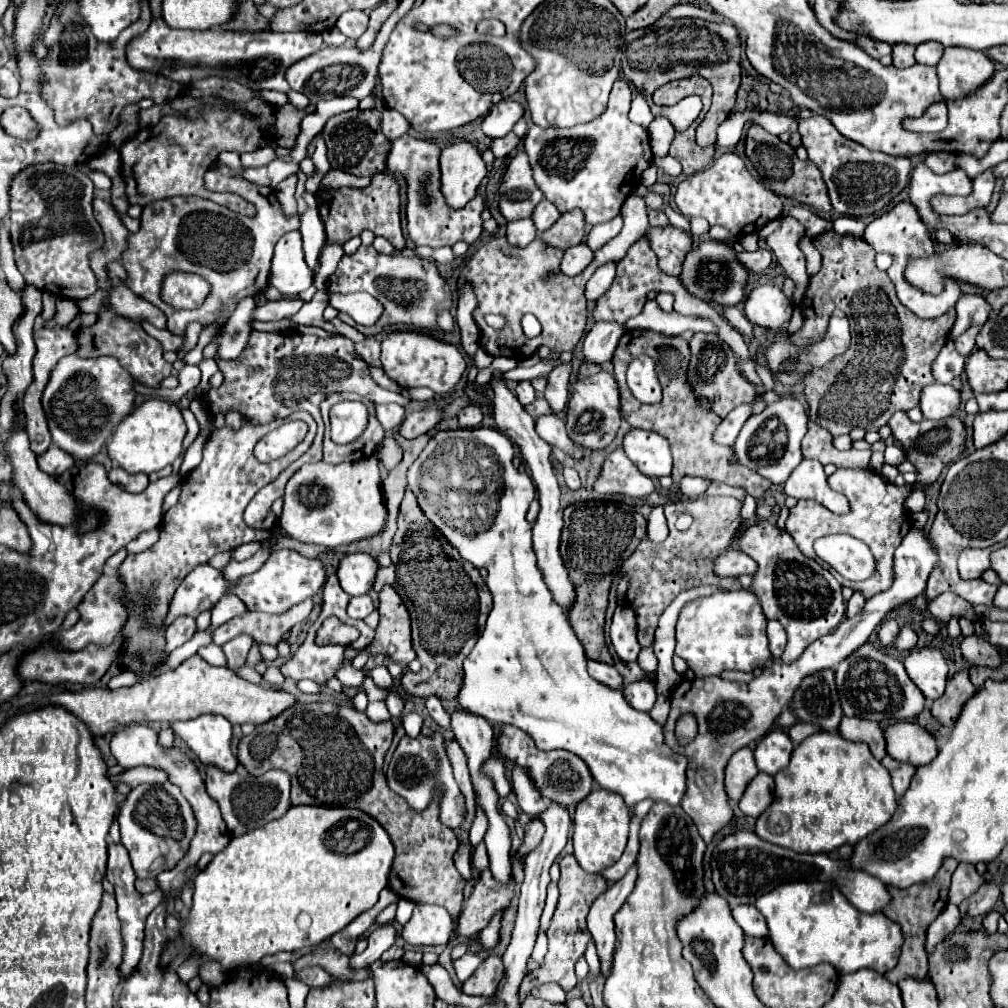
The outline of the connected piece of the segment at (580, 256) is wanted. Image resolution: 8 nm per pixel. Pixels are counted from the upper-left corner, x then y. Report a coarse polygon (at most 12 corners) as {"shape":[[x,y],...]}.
{"shape":[[587,244],[565,250],[561,270],[567,276],[581,274],[593,260]]}

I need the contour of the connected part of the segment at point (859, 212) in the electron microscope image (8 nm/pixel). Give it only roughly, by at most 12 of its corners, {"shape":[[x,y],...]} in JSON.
{"shape":[[799,120],[809,160],[843,216],[869,216],[909,184],[911,160]]}

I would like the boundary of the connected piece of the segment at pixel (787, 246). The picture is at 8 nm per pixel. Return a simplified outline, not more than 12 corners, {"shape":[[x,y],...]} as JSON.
{"shape":[[791,216],[767,236],[785,276],[795,282],[793,304],[803,302],[809,274],[799,240],[805,228]]}

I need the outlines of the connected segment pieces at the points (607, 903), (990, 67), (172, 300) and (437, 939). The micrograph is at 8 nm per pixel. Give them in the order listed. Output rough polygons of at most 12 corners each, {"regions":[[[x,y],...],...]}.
{"regions":[[[637,864],[611,884],[587,916],[603,976],[615,948],[615,912],[637,882]],[[945,48],[937,74],[943,98],[979,90],[995,74],[983,52]],[[187,272],[163,282],[163,300],[175,308],[199,308],[209,284]],[[417,904],[401,938],[411,946],[449,942],[453,920],[441,906]]]}

